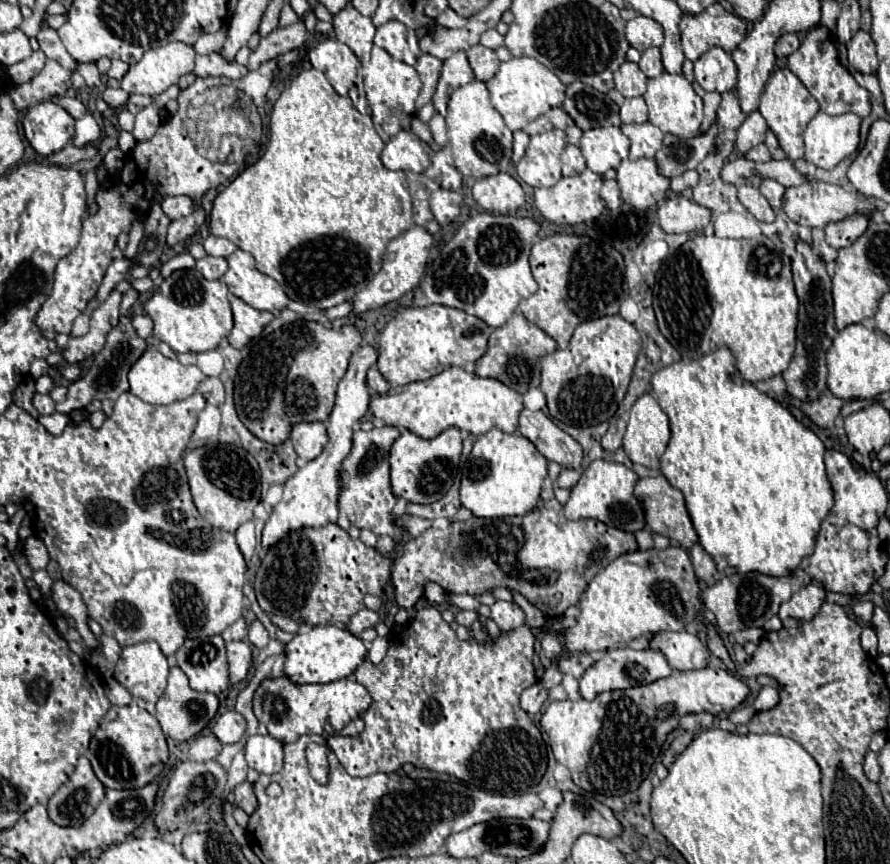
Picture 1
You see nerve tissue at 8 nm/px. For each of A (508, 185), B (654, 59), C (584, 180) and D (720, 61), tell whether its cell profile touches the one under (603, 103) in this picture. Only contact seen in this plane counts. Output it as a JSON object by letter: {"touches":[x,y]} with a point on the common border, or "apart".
{"A":"apart","B":"apart","C":"apart","D":"apart"}

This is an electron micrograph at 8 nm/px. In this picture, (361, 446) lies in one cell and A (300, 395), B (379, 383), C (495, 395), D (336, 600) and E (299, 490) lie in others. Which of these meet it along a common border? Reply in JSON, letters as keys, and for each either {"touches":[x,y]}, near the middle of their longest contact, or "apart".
{"A":"apart","B":"apart","C":{"touches":[388,425]},"D":{"touches":[341,526]},"E":{"touches":[351,444]}}

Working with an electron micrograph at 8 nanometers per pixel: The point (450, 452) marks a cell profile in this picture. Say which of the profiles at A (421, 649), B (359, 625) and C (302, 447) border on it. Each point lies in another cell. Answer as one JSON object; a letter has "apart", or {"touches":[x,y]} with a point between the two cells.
{"A":"apart","B":"apart","C":"apart"}

